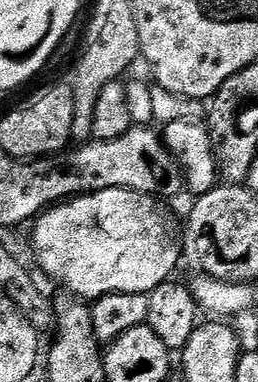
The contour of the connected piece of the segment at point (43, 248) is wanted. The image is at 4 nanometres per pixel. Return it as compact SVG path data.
M101 190L95 194L84 194L71 198L61 204L55 204L45 211L33 223L34 226L34 254L38 257L38 266L54 282L67 286L71 295L83 300L97 300L106 294L116 292L136 292L137 294L149 294L160 284L171 281L175 277L174 269L178 266L178 250L180 254L180 238L174 235L174 226L170 218L157 206L155 199L148 194L138 194L135 190Z

